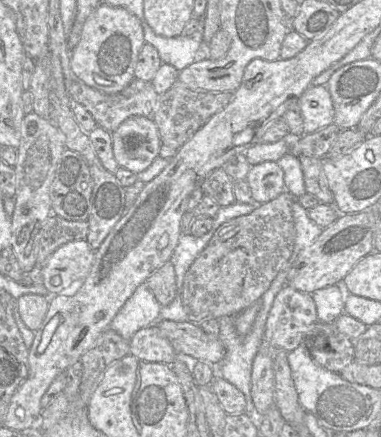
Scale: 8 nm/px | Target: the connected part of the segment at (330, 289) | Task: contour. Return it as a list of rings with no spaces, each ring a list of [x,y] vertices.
[[[344,281],[337,285],[327,286],[311,294],[316,305],[317,318],[320,322],[332,323],[344,312],[346,297],[350,293]]]

